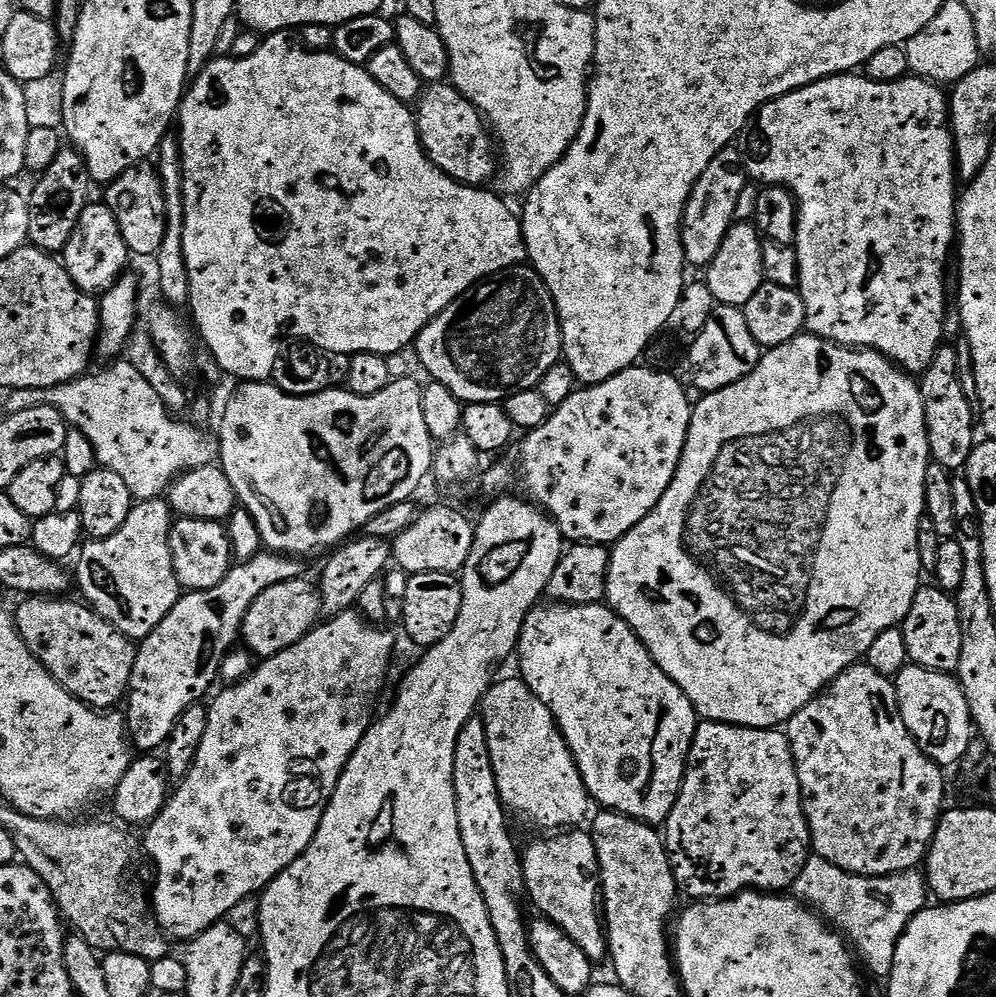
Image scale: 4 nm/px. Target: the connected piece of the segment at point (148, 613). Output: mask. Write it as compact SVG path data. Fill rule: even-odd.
M167 499L142 500L133 503L126 522L120 529L105 540L89 539L79 549L80 561L76 564L76 580L80 583L80 592L93 612L106 622L110 622L117 630L133 642L139 642L149 636L170 614L173 606L180 601L182 589L174 574L174 562L170 558L170 530L174 523L174 513L168 507Z

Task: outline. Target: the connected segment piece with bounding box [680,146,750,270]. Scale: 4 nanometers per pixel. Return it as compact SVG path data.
M729 146L720 151L702 170L702 178L693 186L688 204L684 207L684 222L680 225L680 241L684 247L684 258L700 270L714 262L714 254L722 247L722 238L732 229L736 220L734 206L742 190L749 184L750 177L744 170L744 154L739 147Z

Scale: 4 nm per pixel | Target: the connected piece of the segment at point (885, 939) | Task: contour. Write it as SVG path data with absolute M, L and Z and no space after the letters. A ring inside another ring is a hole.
M812 854L804 863L794 885L795 899L818 910L819 915L868 963L876 976L892 974L894 950L910 921L929 903L928 882L920 870L896 872L892 876L859 876Z

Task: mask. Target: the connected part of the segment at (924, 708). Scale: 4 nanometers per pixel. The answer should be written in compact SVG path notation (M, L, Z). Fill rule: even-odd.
M909 663L895 676L894 683L902 722L906 722L916 745L941 769L959 765L974 739L972 715L959 679L947 672L935 672Z

